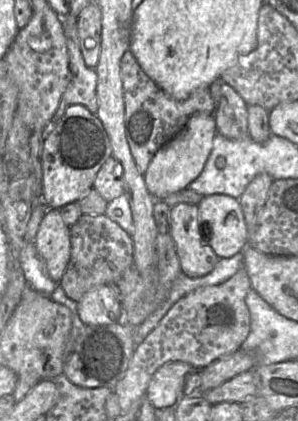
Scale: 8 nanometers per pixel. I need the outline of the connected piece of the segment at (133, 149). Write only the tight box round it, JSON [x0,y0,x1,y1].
[121,49,215,175]

